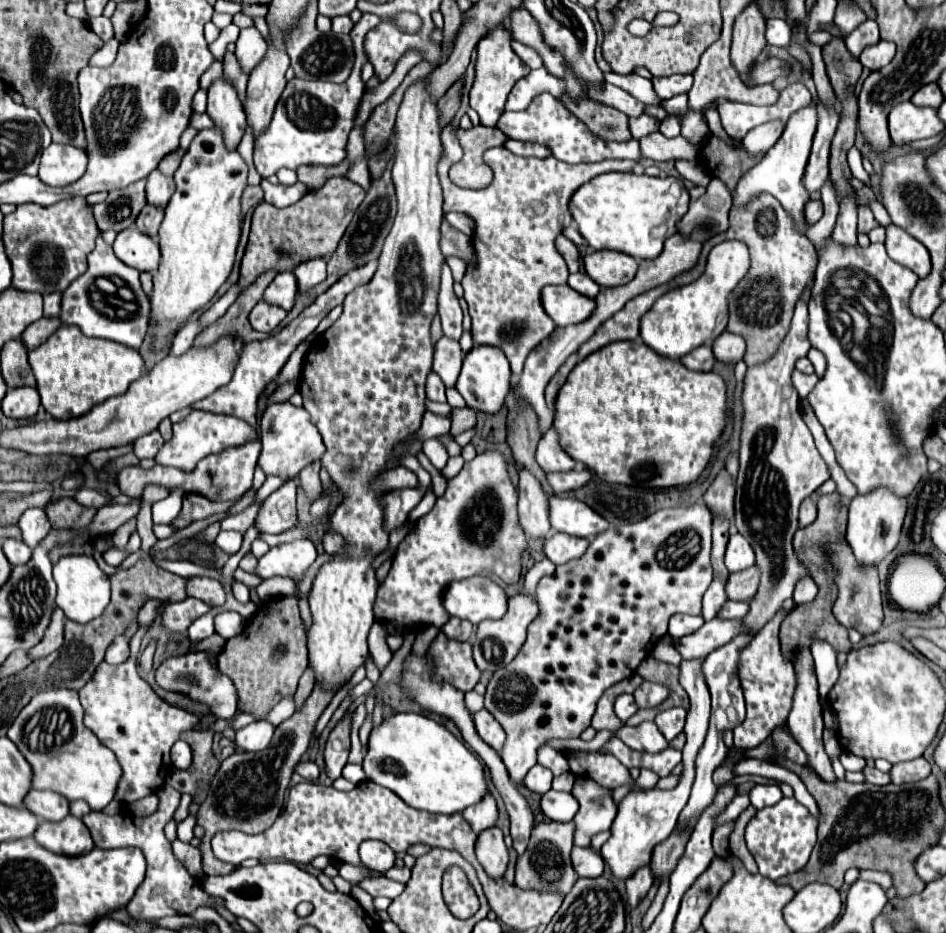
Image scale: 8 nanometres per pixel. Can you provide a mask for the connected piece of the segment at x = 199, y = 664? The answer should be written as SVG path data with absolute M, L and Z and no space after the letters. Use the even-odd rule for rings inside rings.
M193 652L193 654L185 654L183 658L173 658L173 660L163 662L155 670L155 682L163 690L185 694L193 702L207 706L209 712L215 714L217 718L231 718L237 710L237 690L235 690L232 680L218 670L216 664L213 664L213 658L207 652ZM191 674L193 674L193 684L189 684L185 680L177 680L177 678L191 676Z

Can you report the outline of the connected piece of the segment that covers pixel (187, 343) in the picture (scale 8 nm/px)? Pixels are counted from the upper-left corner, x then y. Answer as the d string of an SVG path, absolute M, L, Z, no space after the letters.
M193 320L193 322L187 324L185 328L181 328L179 334L177 334L175 340L173 340L173 346L171 346L171 350L169 350L169 356L181 356L181 354L185 354L185 352L191 348L191 344L193 344L193 340L195 340L195 336L197 336L199 332L201 332L201 330L199 330L199 320Z

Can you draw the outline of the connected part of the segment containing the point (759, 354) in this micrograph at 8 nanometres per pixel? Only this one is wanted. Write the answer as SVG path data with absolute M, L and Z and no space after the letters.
M761 194L745 210L731 210L729 222L729 230L725 234L717 234L715 238L711 238L711 244L703 246L701 258L693 266L693 270L677 276L675 284L685 286L695 282L695 278L703 274L703 262L707 262L707 254L715 244L723 240L741 240L749 246L751 270L741 280L741 286L737 286L737 290L733 292L733 300L729 302L727 330L745 338L747 354L743 362L747 366L755 366L773 358L777 346L781 346L785 334L789 332L793 306L797 304L797 298L801 298L801 294L807 290L815 274L817 252L805 236L795 232L789 214L769 194Z

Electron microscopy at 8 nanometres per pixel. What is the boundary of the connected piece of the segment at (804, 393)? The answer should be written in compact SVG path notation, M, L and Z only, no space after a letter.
M799 370L793 372L793 386L797 388L801 400L805 400L805 398L809 396L809 390L813 390L813 386L815 386L817 382L819 382L819 376L817 376L817 374L807 376L807 374L801 374Z

